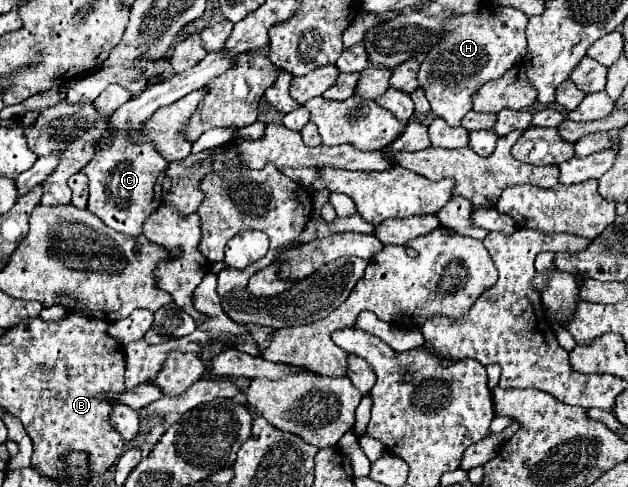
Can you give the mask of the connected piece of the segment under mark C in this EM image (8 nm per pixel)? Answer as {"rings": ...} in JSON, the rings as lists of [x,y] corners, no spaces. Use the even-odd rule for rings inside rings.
{"rings":[[[212,52],[200,64],[190,68],[190,72],[182,72],[166,78],[164,82],[152,84],[142,94],[132,96],[126,104],[114,110],[114,114],[106,122],[108,138],[102,138],[98,144],[94,144],[94,158],[80,170],[90,180],[88,210],[92,214],[96,214],[100,220],[104,220],[104,224],[114,228],[116,232],[130,236],[142,234],[146,218],[162,204],[162,180],[166,176],[168,160],[158,154],[154,144],[136,144],[132,142],[132,136],[142,132],[144,122],[152,118],[158,108],[184,98],[192,90],[198,90],[206,86],[206,82],[232,70],[236,64],[236,56],[238,54],[230,52]]]}

